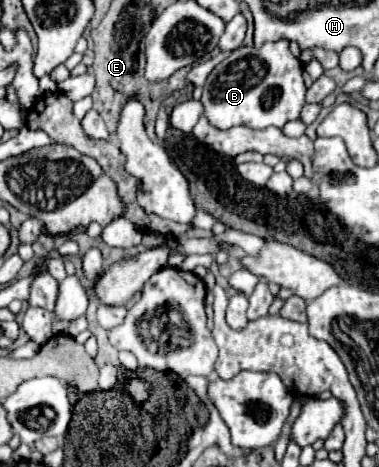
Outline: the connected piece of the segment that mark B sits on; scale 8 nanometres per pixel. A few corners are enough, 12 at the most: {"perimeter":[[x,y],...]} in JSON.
{"perimeter":[[288,42],[236,48],[206,78],[212,126],[282,128],[306,104]]}

